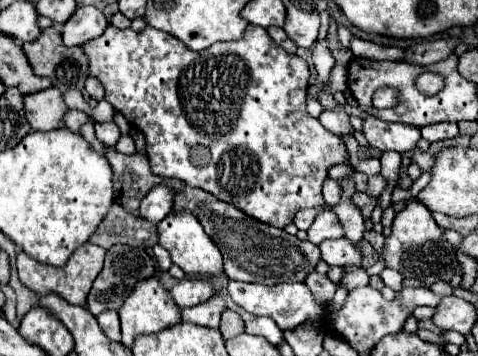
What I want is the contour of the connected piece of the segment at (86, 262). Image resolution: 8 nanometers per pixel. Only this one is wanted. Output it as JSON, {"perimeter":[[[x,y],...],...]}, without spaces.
{"perimeter":[[[85,242],[83,246],[79,246],[69,262],[61,268],[55,268],[55,266],[47,266],[47,264],[41,264],[41,262],[35,262],[31,256],[27,256],[25,252],[19,252],[17,254],[17,270],[19,270],[19,280],[23,282],[23,286],[27,286],[29,290],[33,290],[37,296],[47,296],[51,292],[59,294],[61,298],[65,298],[69,304],[75,304],[75,306],[85,306],[85,300],[87,300],[87,294],[91,290],[91,284],[93,280],[97,278],[97,274],[101,272],[103,268],[103,256],[105,256],[105,250],[101,246],[95,246],[91,242]]]}

